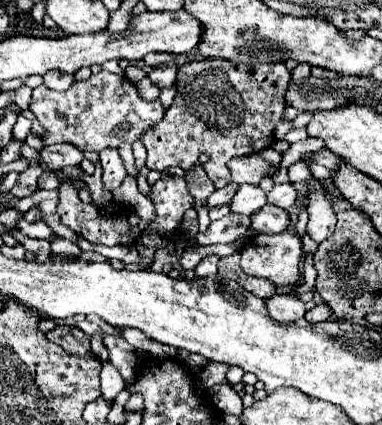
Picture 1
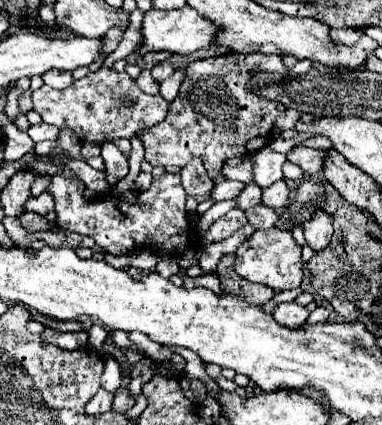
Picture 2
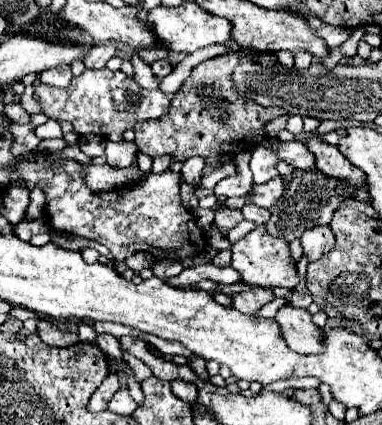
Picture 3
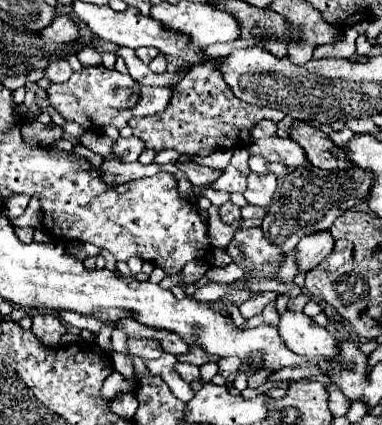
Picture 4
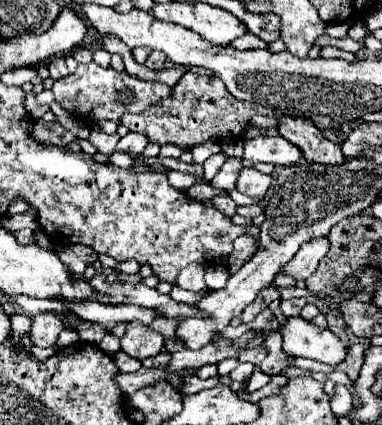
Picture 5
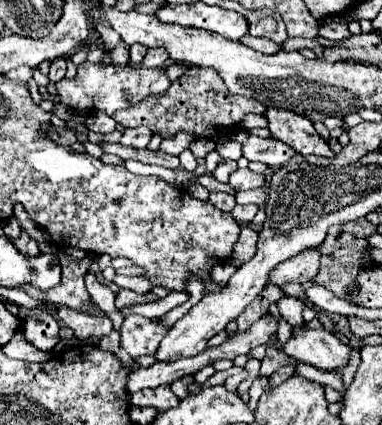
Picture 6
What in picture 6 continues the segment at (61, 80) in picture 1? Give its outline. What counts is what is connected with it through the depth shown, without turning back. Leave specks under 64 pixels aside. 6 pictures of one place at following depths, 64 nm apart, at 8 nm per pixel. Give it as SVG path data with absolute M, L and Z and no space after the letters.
M64 58L54 60L54 62L50 64L50 72L48 72L50 82L60 82L64 76L66 76L66 60L64 60Z

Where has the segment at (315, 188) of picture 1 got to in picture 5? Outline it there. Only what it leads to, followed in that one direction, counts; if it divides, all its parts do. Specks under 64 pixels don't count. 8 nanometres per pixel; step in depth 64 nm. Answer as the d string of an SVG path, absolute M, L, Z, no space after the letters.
M312 240L312 244L304 244L300 252L280 270L286 276L292 276L294 280L308 280L310 274L318 268L318 262L328 252L328 240Z

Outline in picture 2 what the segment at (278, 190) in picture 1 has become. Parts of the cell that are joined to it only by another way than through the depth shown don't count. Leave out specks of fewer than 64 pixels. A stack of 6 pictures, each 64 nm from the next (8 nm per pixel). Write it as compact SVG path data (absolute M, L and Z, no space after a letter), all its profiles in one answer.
M278 180L272 186L262 190L262 204L268 208L274 208L274 210L282 208L284 204L288 204L288 194L290 194L290 190L288 190L286 182Z

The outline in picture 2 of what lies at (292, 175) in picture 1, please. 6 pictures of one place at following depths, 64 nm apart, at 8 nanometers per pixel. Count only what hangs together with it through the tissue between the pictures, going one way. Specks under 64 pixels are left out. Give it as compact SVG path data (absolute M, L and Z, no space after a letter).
M286 161L283 164L282 171L286 179L292 180L294 182L299 182L304 177L304 174L302 170L299 169L299 166L291 163L290 161Z

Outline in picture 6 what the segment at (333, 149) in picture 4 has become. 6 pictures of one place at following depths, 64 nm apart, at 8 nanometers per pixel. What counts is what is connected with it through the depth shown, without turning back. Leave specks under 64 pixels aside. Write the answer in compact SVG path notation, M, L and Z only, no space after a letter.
M266 108L262 112L268 120L270 138L276 138L288 146L292 146L302 156L306 154L318 154L318 156L334 156L328 142L324 142L318 132L314 130L312 122L306 116L300 116L296 112L286 112L278 108Z

